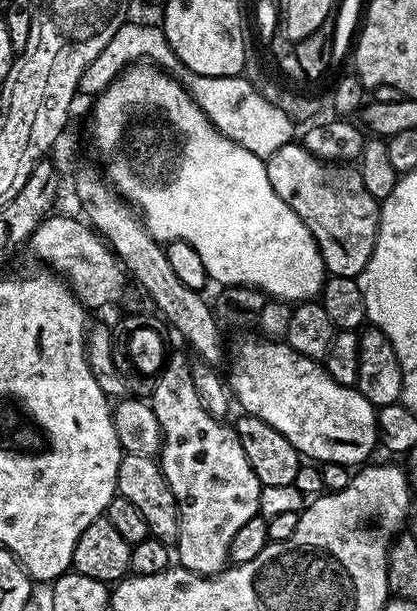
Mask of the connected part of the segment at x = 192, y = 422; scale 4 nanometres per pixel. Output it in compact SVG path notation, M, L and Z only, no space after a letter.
M181 355L168 356L165 366L156 376L151 405L161 426L161 471L167 485L171 485L171 493L177 502L177 513L181 516L175 544L176 562L196 575L220 575L230 562L229 550L235 533L247 525L251 518L259 515L257 506L263 494L261 482L255 477L255 469L251 469L251 461L247 461L247 453L243 453L243 445L239 445L236 430L232 426L224 427L226 424L222 420L203 409L203 401L199 401L199 393L195 393L190 360L185 360Z

